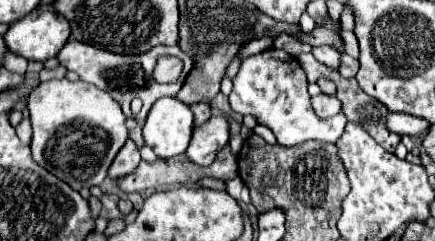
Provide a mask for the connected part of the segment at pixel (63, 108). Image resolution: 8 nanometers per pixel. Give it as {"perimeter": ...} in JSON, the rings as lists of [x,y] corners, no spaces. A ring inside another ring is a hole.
{"perimeter":[[[63,78],[41,82],[29,94],[27,106],[33,126],[33,160],[77,192],[99,186],[107,178],[113,158],[127,140],[125,116],[119,104],[107,92],[87,82],[69,82]]]}

